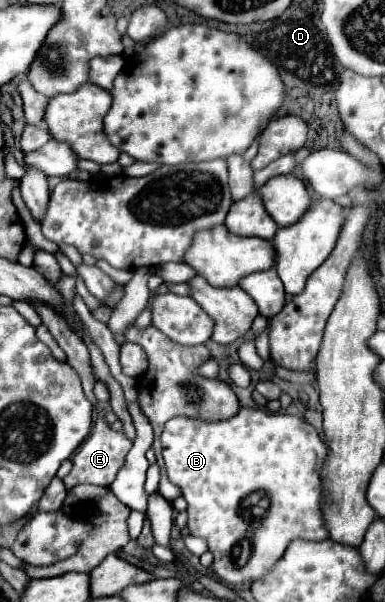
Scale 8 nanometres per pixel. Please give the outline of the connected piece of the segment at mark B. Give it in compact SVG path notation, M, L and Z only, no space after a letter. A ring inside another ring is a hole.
M241 408L233 418L219 422L203 422L197 418L171 418L161 434L163 458L169 480L181 488L187 500L189 522L187 528L193 536L201 536L209 542L213 554L211 572L217 580L227 584L251 584L271 572L275 562L285 554L291 540L325 540L327 530L321 518L321 476L323 458L327 456L327 446L319 438L317 430L299 416L273 414L263 408ZM253 492L263 492L269 498L269 506L263 512L247 512L251 506L243 508L243 500Z

